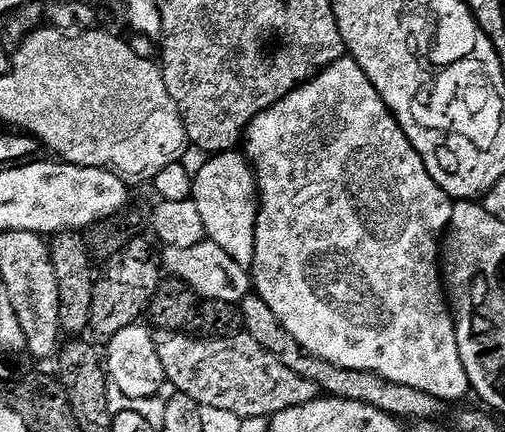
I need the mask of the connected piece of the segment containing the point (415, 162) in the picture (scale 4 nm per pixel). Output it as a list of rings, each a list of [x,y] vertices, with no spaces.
[[[350,58],[343,60],[335,60],[330,67],[325,68],[308,81],[300,88],[295,88],[290,94],[286,94],[286,98],[282,98],[274,106],[270,106],[270,110],[266,110],[262,114],[258,114],[258,118],[254,118],[250,122],[250,126],[244,131],[244,138],[242,141],[242,152],[249,164],[252,165],[252,171],[256,176],[256,187],[258,189],[258,211],[256,214],[256,241],[254,242],[254,262],[250,269],[252,283],[254,285],[255,295],[261,296],[266,302],[266,306],[270,306],[270,310],[274,312],[278,318],[278,322],[287,330],[288,335],[292,339],[300,343],[300,347],[308,352],[311,356],[316,356],[320,360],[330,362],[339,368],[346,370],[356,370],[358,372],[372,372],[375,376],[396,382],[402,386],[408,386],[414,390],[420,390],[426,394],[430,394],[434,398],[438,398],[441,402],[448,402],[448,400],[460,400],[464,395],[469,395],[470,389],[468,386],[468,379],[466,378],[466,370],[462,366],[462,358],[458,354],[458,342],[456,341],[456,321],[452,319],[449,301],[446,299],[446,288],[442,283],[442,272],[440,276],[440,268],[436,263],[440,260],[440,236],[447,233],[448,223],[452,217],[452,205],[454,203],[452,197],[447,196],[437,184],[430,178],[430,174],[424,168],[422,158],[412,149],[412,143],[406,138],[406,134],[400,128],[400,124],[396,121],[396,117],[392,115],[391,111],[385,107],[380,95],[362,69]]]

